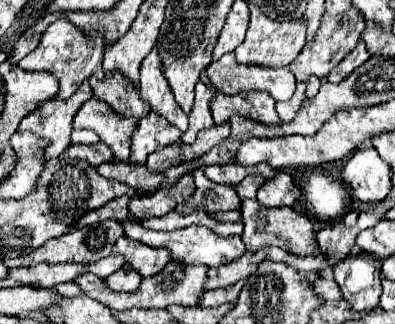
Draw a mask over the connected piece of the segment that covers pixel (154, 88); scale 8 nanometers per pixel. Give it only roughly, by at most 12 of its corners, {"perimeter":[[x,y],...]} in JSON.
{"perimeter":[[155,49],[141,63],[141,97],[181,131],[187,115],[173,99]]}

